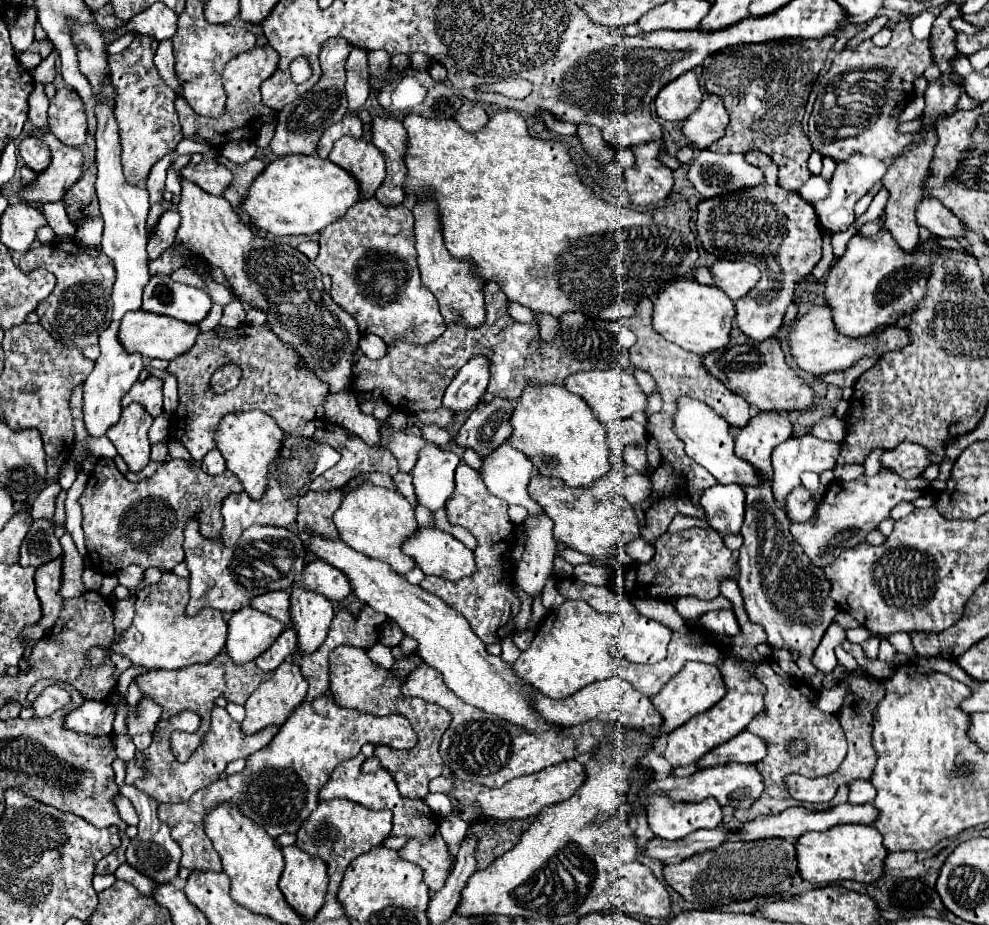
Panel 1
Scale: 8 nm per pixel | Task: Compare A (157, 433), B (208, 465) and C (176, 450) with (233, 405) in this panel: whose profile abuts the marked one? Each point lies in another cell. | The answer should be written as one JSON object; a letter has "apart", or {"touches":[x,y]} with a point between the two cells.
{"A":{"touches":[170,426]},"B":{"touches":[207,453]},"C":{"touches":[182,444]}}

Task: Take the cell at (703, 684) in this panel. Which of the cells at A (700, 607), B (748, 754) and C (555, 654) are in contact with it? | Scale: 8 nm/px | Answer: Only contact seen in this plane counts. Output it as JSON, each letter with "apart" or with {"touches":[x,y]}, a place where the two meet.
{"A":"apart","B":"apart","C":{"touches":[681,669]}}

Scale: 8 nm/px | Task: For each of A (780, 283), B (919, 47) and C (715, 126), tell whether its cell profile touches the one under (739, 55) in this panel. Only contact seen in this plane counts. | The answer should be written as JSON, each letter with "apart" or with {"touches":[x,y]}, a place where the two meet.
{"A":{"touches":[776,167]},"B":{"touches":[810,142]},"C":{"touches":[727,112]}}

